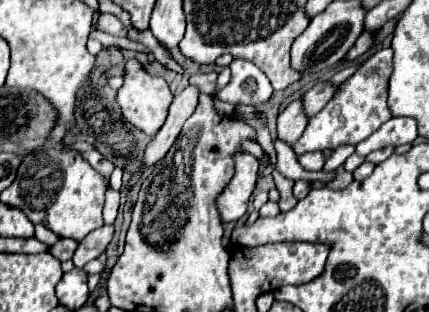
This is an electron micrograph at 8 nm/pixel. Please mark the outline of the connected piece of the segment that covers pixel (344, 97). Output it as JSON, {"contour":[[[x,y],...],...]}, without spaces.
{"contour":[[[387,47],[379,49],[365,63],[361,63],[359,69],[339,85],[335,97],[307,123],[305,133],[293,145],[295,153],[303,155],[305,151],[323,151],[341,145],[357,145],[359,141],[365,141],[373,131],[377,131],[385,121],[389,121],[391,109],[387,105],[387,81],[393,71],[391,59],[393,49]]]}

